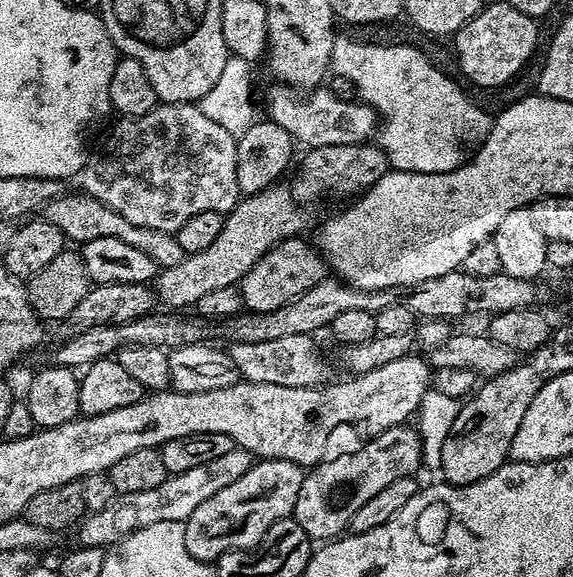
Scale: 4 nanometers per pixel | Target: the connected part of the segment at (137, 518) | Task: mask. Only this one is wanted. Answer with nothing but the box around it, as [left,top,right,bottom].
[80,448,255,548]

